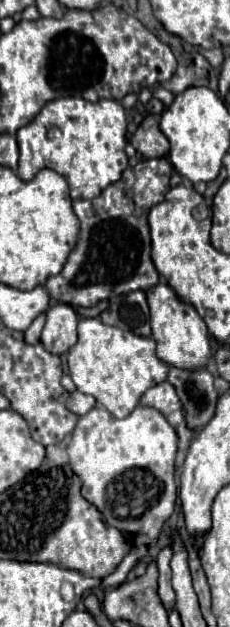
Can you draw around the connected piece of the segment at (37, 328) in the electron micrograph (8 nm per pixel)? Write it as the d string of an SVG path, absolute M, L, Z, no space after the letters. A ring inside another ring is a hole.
M45 315L37 317L37 319L31 323L31 327L25 331L25 341L27 341L29 345L37 345L37 343L39 343L39 335L41 335L43 325L45 325Z

